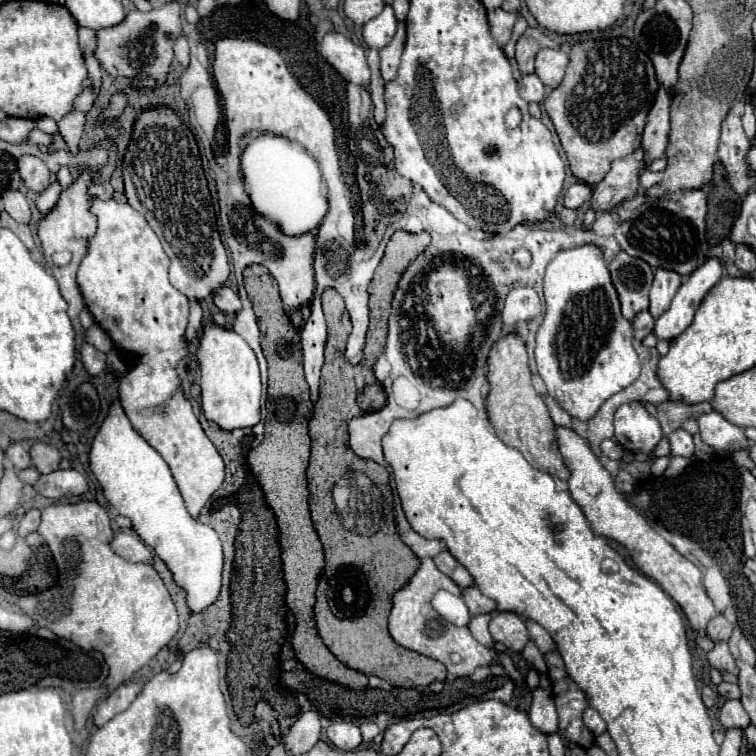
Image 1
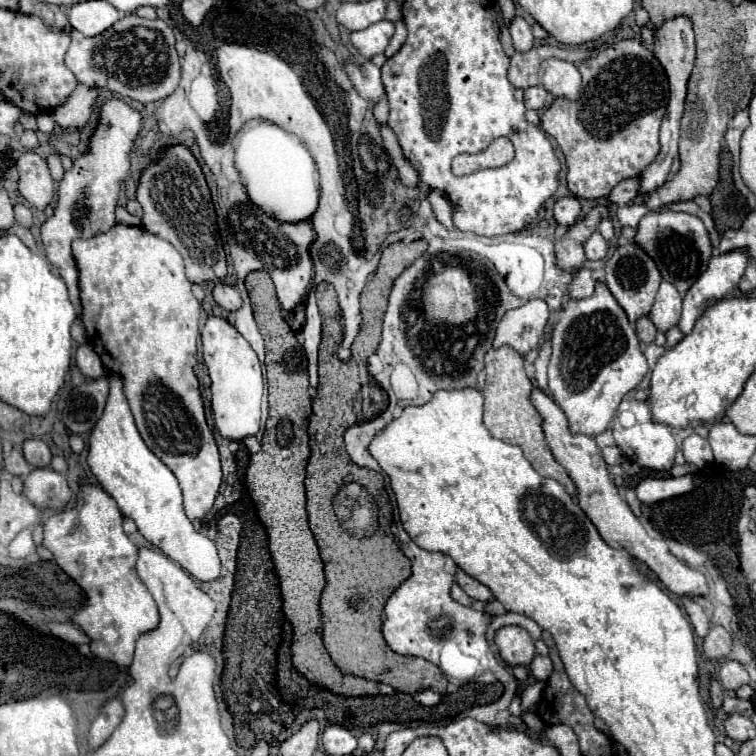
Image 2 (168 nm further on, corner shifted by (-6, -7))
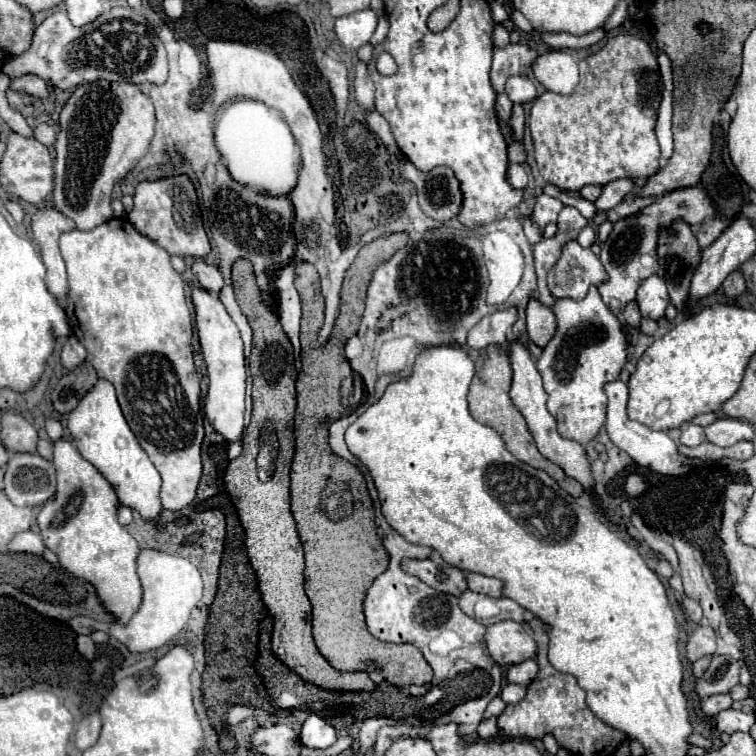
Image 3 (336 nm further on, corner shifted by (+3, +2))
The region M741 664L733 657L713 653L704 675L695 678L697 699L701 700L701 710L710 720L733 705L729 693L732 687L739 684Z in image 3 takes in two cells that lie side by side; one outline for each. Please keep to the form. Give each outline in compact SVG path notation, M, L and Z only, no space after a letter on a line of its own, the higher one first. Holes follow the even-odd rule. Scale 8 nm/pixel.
M713 653L708 669L702 677L695 678L697 699L717 694L729 694L730 689L739 684L741 661L726 655Z
M729 694L711 695L711 697L701 700L701 710L709 716L710 720L713 720L720 711L730 709L731 705L733 705L733 701Z

